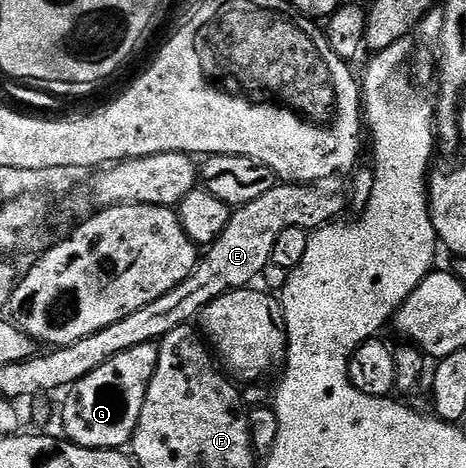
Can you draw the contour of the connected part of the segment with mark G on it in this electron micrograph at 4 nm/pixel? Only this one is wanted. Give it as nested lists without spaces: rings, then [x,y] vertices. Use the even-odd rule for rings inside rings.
[[[155,343],[134,346],[134,350],[126,350],[110,358],[106,366],[98,366],[94,374],[86,374],[86,378],[67,389],[65,396],[68,397],[60,412],[66,439],[83,448],[120,450],[131,445],[142,406],[146,402],[148,387],[158,366],[159,353],[159,347]]]

